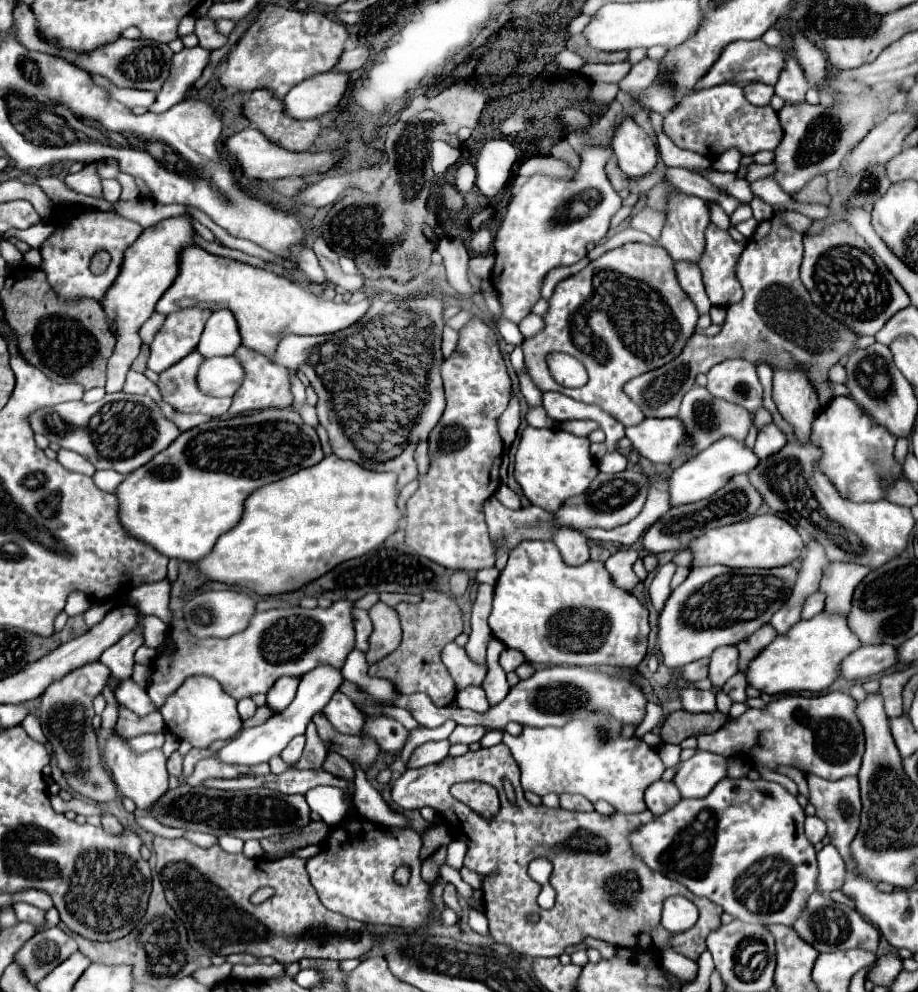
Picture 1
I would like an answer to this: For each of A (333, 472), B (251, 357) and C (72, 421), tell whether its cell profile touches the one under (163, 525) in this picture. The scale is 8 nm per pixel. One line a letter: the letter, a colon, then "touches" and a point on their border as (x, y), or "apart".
A: touches (249, 495)
B: touches (259, 410)
C: touches (155, 455)

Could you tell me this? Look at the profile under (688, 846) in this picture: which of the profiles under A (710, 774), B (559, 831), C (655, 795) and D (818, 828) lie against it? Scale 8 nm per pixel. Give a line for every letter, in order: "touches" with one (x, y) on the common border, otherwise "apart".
A: touches (706, 794)
B: touches (667, 875)
C: touches (668, 810)
D: touches (804, 833)

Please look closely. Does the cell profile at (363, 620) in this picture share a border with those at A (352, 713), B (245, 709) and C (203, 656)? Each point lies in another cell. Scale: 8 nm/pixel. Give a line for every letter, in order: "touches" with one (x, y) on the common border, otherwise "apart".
A: apart
B: apart
C: touches (354, 627)

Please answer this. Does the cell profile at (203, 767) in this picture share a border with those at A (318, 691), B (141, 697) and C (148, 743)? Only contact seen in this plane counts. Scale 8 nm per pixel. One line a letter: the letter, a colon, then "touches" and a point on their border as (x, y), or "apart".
A: touches (237, 764)
B: apart
C: apart

